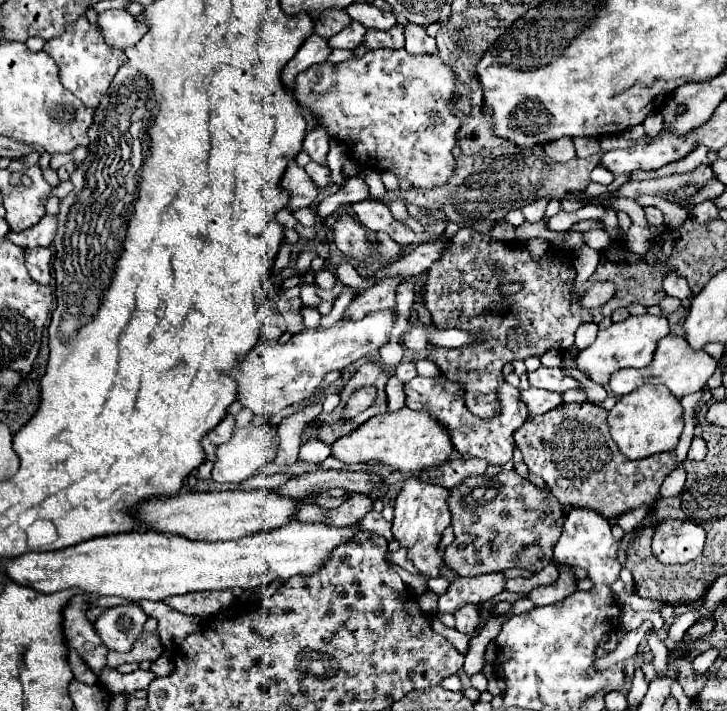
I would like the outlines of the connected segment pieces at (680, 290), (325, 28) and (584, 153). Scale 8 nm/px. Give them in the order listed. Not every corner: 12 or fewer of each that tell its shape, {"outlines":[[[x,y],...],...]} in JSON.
{"outlines":[[[666,273],[662,287],[666,295],[686,299],[688,283],[676,273]],[[326,9],[316,19],[316,35],[330,39],[352,19],[344,9]],[[598,137],[574,139],[578,157],[602,153]]]}

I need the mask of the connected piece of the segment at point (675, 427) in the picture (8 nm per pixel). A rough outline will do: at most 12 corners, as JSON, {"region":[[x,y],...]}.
{"region":[[642,385],[608,411],[628,459],[674,451],[684,429],[680,401]]}

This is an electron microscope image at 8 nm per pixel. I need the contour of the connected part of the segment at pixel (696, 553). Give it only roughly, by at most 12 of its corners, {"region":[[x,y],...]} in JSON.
{"region":[[654,521],[664,565],[702,555],[706,531],[692,521]]}

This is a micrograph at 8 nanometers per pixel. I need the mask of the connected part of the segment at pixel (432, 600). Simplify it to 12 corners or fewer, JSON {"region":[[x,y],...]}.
{"region":[[426,591],[416,601],[424,613],[436,613],[438,595]]}

